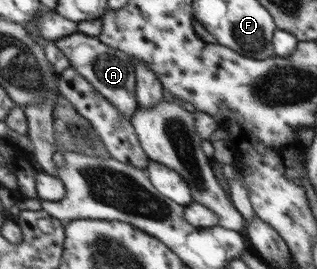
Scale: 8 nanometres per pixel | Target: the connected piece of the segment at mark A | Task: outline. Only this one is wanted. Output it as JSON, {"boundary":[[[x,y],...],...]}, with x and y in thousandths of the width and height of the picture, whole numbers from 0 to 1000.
{"boundary":[[[237,123],[170,152],[180,178],[199,193],[224,234],[224,249],[281,301],[312,349],[325,353],[344,387],[356,387],[404,446],[438,398],[429,364],[429,271],[426,245],[407,204],[331,167],[312,141]]]}

